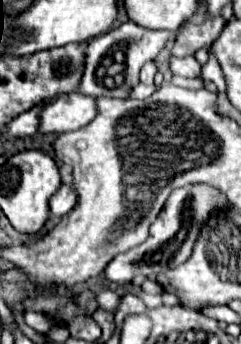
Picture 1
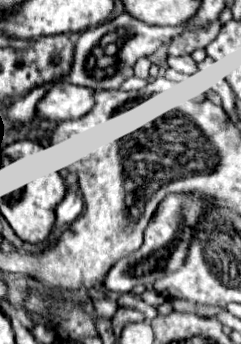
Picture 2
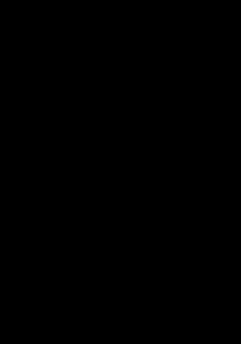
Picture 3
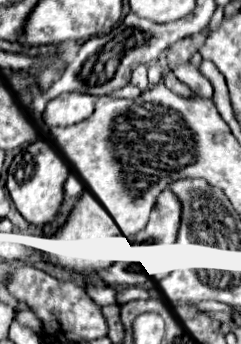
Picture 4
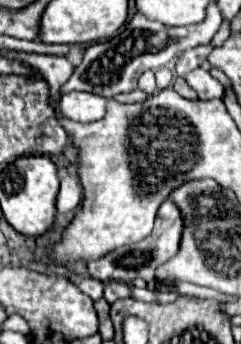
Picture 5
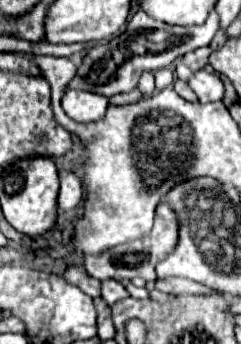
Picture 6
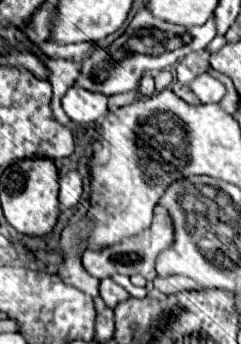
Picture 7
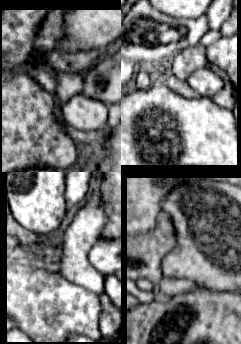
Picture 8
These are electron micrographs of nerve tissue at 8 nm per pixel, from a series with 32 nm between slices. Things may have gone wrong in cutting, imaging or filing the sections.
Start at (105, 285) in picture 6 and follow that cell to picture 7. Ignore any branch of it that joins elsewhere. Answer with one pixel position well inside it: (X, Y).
(113, 294)

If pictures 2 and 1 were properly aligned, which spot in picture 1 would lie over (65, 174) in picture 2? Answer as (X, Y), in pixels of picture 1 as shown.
(60, 164)

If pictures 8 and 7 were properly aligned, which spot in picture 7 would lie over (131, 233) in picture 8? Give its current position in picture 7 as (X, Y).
(125, 228)

